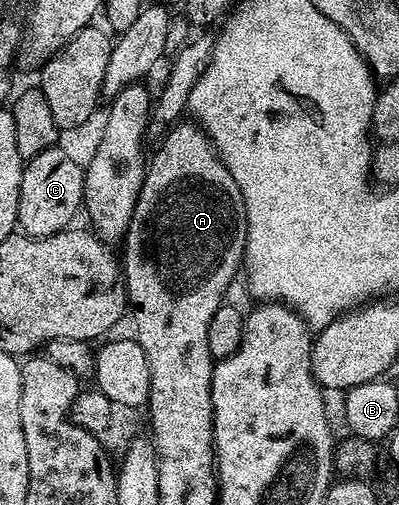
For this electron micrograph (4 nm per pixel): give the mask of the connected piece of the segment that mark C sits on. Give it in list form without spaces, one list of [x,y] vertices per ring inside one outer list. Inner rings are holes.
[[[62,147],[40,151],[40,155],[29,158],[22,167],[17,228],[28,237],[47,237],[71,228],[74,216],[84,205],[85,186],[83,166],[78,166],[72,154],[65,153]]]

